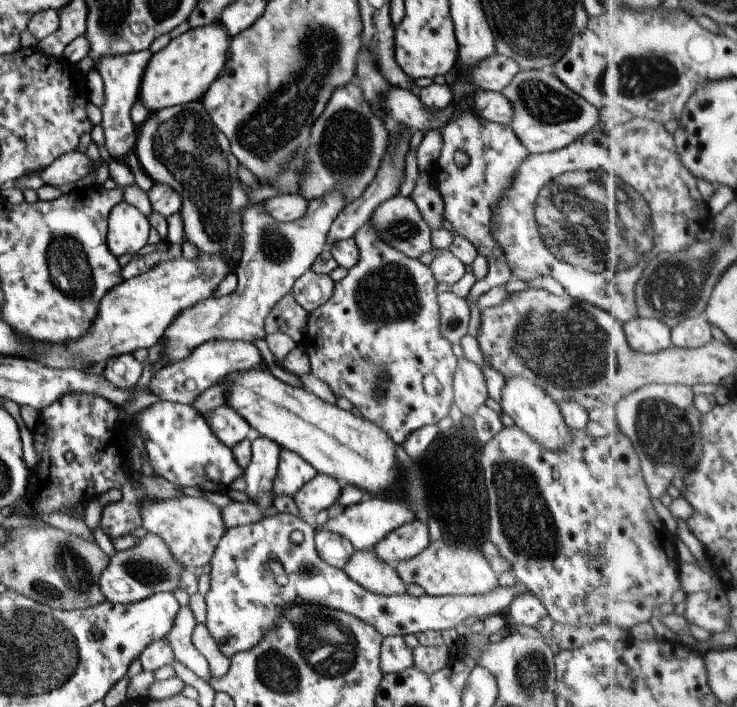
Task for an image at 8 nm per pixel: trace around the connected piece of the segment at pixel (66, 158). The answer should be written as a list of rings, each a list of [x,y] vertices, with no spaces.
[[[76,150],[60,156],[56,162],[52,162],[39,175],[45,185],[59,187],[88,176],[92,170],[96,170],[102,163],[101,160],[94,164],[86,154]]]

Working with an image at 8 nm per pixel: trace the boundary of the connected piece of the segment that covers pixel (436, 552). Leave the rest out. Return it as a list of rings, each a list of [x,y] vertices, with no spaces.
[[[440,537],[431,545],[428,545],[418,556],[402,560],[395,566],[400,578],[407,584],[422,586],[426,595],[474,595],[486,594],[494,588],[498,588],[499,574],[494,572],[489,561],[482,554],[482,550],[474,548],[452,548]]]

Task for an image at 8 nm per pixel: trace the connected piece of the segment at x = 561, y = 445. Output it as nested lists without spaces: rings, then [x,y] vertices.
[[[518,376],[505,380],[504,388],[502,388],[501,410],[514,420],[520,430],[527,432],[534,442],[538,442],[542,448],[554,450],[554,452],[564,450],[572,442],[572,429],[566,425],[558,405],[533,380],[518,378]]]

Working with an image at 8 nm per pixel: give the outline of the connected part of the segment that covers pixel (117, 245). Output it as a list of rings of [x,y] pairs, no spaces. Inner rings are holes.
[[[126,201],[112,207],[108,217],[107,245],[110,252],[119,256],[136,255],[148,244],[151,224],[136,206]]]

